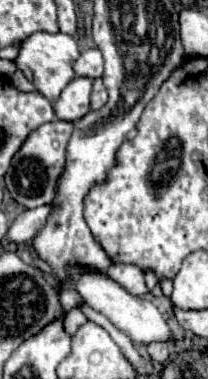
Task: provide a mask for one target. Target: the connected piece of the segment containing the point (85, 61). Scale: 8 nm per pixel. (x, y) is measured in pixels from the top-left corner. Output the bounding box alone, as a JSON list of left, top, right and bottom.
[73,50,103,78]

